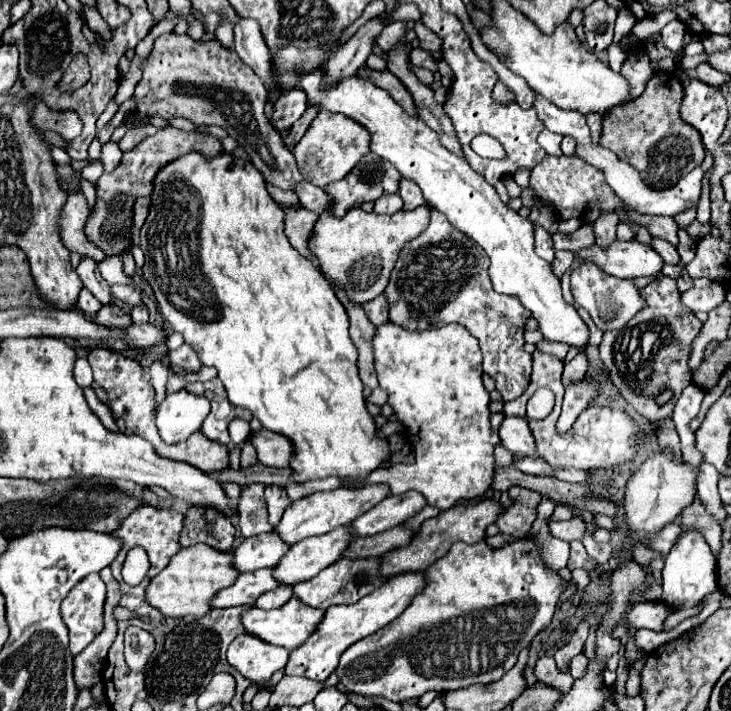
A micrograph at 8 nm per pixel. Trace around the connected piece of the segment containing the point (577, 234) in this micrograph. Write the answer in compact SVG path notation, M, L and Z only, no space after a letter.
M581 226L573 234L555 232L552 235L552 239L557 250L571 250L571 252L577 252L577 250L583 250L583 248L591 248L595 244L595 236L593 236L593 228L591 226Z

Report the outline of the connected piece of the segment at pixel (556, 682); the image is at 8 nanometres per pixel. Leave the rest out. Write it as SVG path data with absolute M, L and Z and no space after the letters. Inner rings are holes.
M541 656L535 664L535 676L537 680L561 690L563 694L571 688L573 684L573 678L569 674L561 674L557 668L555 668L555 660L553 656Z

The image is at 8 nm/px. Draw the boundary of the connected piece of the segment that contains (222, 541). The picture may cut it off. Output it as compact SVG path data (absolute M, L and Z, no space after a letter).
M191 508L185 516L181 546L209 544L221 552L229 552L235 538L235 528L229 518L211 508Z

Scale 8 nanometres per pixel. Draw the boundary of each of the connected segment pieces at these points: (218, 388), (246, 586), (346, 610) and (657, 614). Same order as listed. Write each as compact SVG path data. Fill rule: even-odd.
M213 378L209 382L193 382L193 384L187 384L185 388L191 390L193 394L203 394L203 396L209 398L211 412L205 418L205 422L201 426L201 432L215 442L229 444L229 430L227 430L229 422L233 422L237 418L243 418L243 420L251 422L251 418L253 418L253 416L249 416L249 410L229 404L227 392L225 392L219 378Z
M263 568L257 572L243 572L239 574L237 582L225 590L221 590L213 600L213 608L227 608L227 606L243 606L255 604L255 600L269 590L275 590L283 584L273 580L273 568Z
M403 572L401 576L391 576L381 588L373 590L369 596L363 596L355 604L347 606L333 606L327 608L325 620L319 624L319 628L311 634L311 638L291 652L289 662L285 666L285 674L297 674L311 680L327 680L327 676L337 668L339 656L357 640L367 638L369 634L377 632L385 624L393 622L397 616L403 614L407 604L413 602L417 592L423 590L425 572Z
M635 602L631 610L627 612L627 624L637 628L651 628L651 630L663 630L663 620L667 618L671 610L663 602Z

